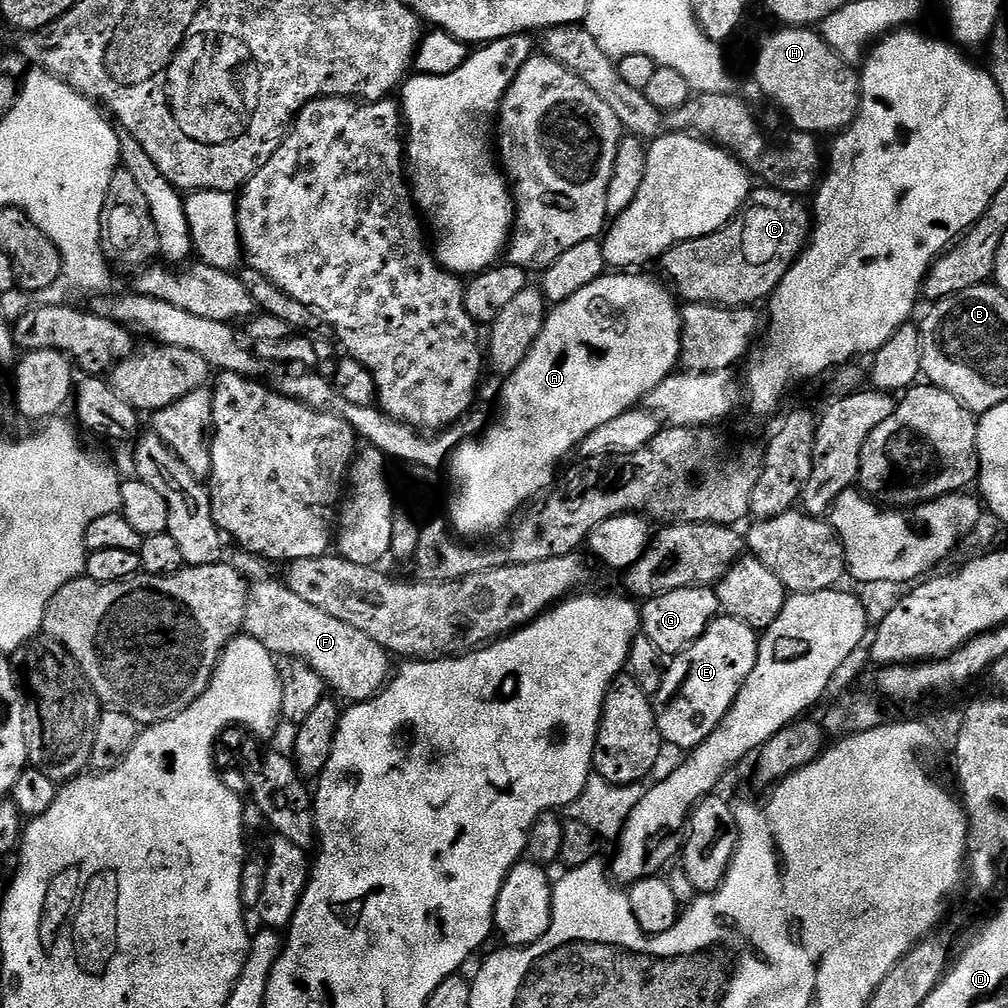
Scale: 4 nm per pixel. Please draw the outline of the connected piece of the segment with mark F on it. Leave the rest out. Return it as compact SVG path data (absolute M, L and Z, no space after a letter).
M260 580L253 581L249 585L247 614L244 619L245 631L247 635L262 642L273 655L282 658L295 658L306 663L309 668L315 670L325 682L325 685L340 694L347 703L360 703L372 700L391 679L392 662L390 654L384 648L378 646L372 638L366 636L360 630L349 626L346 622L341 622L338 618L333 618L326 614L324 610L319 610L316 606L311 606L310 602L305 602L298 594L286 587L283 581Z

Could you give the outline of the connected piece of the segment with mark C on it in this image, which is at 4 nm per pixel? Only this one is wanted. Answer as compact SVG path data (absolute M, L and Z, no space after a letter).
M760 186L760 189L749 191L748 199L744 201L739 212L733 216L731 222L726 226L722 226L718 230L714 230L714 234L706 234L702 238L690 238L686 242L678 242L670 250L666 250L662 257L662 265L664 264L664 272L668 275L667 283L674 289L675 295L681 301L690 304L717 304L720 308L747 308L749 306L759 305L759 300L767 301L775 292L776 287L782 282L782 278L790 270L790 266L796 259L804 253L808 247L808 241L812 234L813 218L807 203L803 204L803 199L797 198L793 193L782 192L778 188L771 186Z

